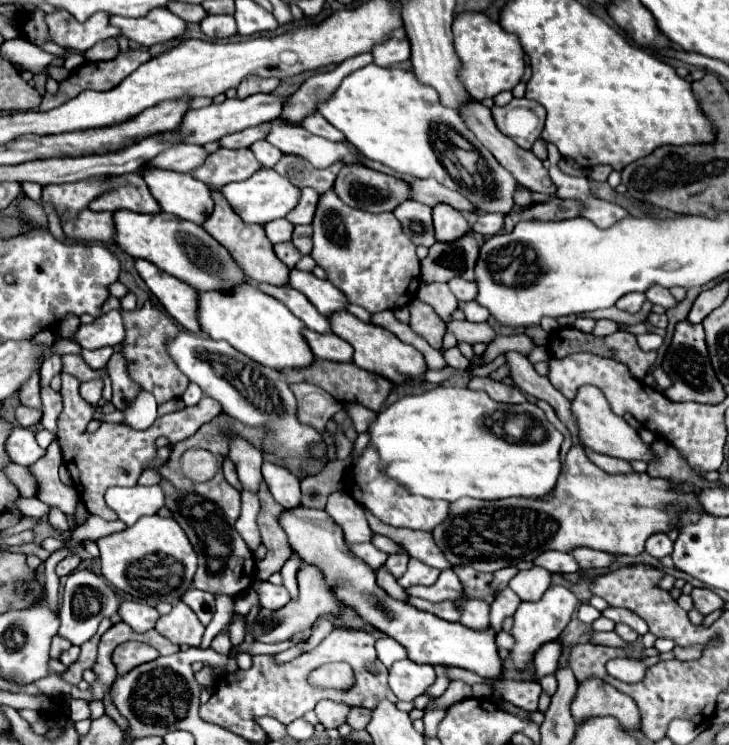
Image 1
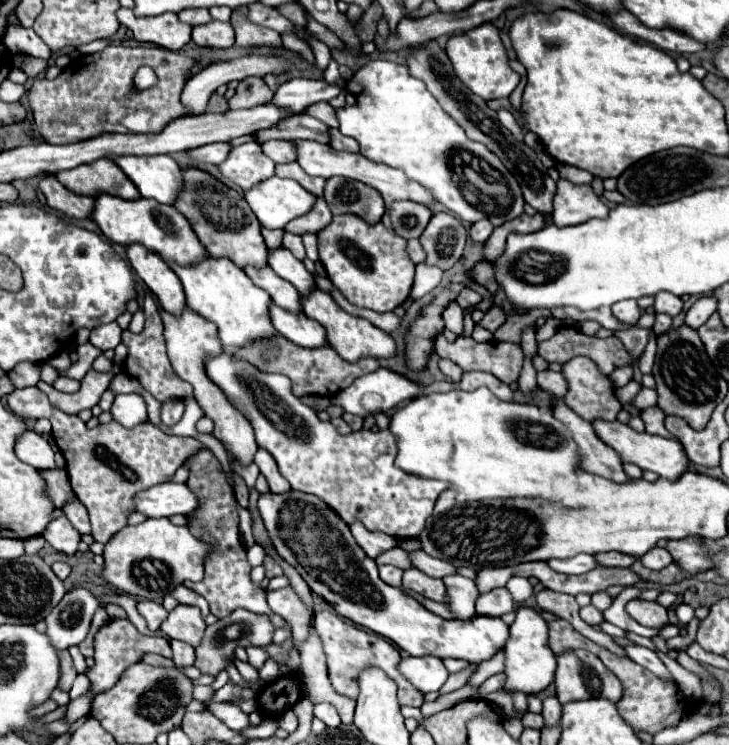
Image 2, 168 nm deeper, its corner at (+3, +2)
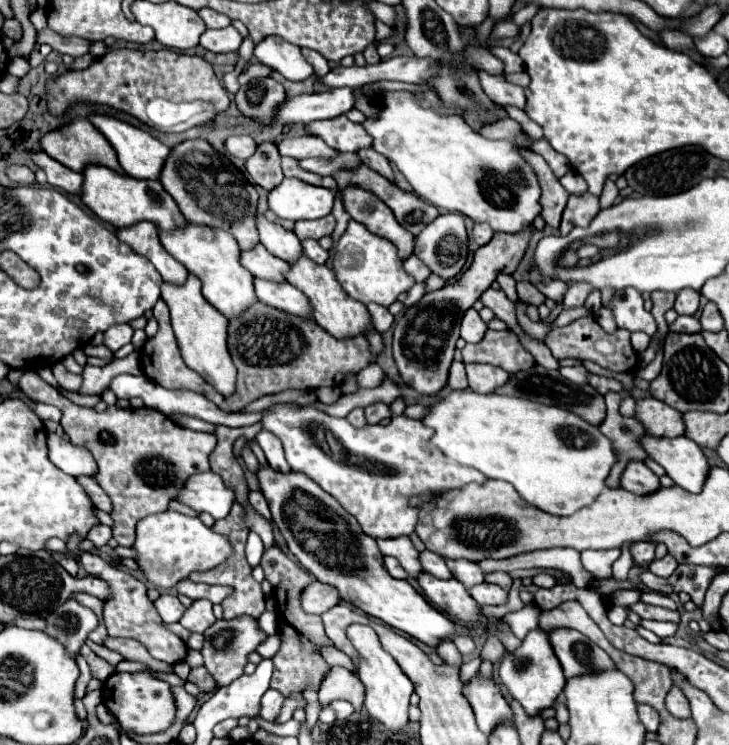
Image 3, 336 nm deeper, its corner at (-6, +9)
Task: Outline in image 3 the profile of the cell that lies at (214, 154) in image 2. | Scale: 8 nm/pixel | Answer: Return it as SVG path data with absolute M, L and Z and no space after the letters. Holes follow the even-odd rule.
M230 136L226 140L226 152L236 158L250 158L258 144L252 140L252 136Z

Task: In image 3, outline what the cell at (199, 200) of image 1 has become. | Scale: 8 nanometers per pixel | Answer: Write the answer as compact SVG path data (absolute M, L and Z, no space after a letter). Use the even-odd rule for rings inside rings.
M88 114L88 120L94 124L94 128L98 132L104 134L104 138L112 144L112 148L118 154L118 162L122 166L122 170L138 180L158 180L160 170L166 162L168 156L168 146L164 146L160 140L156 140L152 134L148 134L146 130L140 130L120 118L114 116L106 116L106 114Z

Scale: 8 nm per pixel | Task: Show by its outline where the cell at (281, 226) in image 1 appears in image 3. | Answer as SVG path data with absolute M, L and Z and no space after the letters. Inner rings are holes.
M304 240L304 242L302 242L302 248L304 248L304 254L306 254L308 258L312 258L314 262L326 264L326 260L328 260L328 250L324 250L316 240Z

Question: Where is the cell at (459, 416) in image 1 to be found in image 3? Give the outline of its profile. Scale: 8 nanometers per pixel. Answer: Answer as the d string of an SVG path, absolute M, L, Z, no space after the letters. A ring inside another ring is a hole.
M454 390L450 396L430 406L430 414L422 422L434 430L432 444L440 448L448 458L462 466L480 470L488 478L510 482L526 502L554 516L570 516L582 506L588 506L592 502L596 482L604 482L614 462L618 460L612 440L606 438L598 426L584 422L576 414L570 414L570 410L530 402L526 398Z

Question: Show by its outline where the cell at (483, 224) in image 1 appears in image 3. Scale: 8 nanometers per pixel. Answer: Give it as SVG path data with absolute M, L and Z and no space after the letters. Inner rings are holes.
M474 224L472 236L474 236L474 240L476 240L478 246L484 246L484 244L488 244L492 240L494 234L492 234L492 228L488 224Z

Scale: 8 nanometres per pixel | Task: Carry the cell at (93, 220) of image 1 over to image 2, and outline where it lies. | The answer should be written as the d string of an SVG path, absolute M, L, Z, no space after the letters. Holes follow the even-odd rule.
M55 175L41 179L41 191L47 197L47 205L71 219L89 219L95 209L95 199L87 195L71 193L67 187L63 187Z

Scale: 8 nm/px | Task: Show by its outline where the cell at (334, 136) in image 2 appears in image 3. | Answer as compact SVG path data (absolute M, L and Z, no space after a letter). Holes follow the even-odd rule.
M364 148L364 150L358 150L358 156L368 168L372 168L378 174L382 174L386 180L390 180L394 184L394 174L392 174L390 162L382 154L378 154L374 148Z

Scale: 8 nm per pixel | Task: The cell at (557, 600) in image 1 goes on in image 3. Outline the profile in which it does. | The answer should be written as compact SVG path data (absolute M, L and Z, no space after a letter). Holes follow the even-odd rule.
M532 630L524 642L514 650L504 654L502 662L500 662L500 680L502 684L508 688L508 694L522 704L522 708L526 710L528 716L540 716L542 710L554 706L558 694L564 688L564 672L562 666L548 642L546 632L542 630Z

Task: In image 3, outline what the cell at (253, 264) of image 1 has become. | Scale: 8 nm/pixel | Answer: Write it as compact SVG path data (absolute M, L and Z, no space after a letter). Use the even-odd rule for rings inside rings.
M196 138L174 146L170 150L170 158L166 158L166 166L162 168L160 184L174 198L188 222L230 232L240 250L250 250L258 242L258 230L254 222L258 192L230 162L230 158L216 152L208 140Z

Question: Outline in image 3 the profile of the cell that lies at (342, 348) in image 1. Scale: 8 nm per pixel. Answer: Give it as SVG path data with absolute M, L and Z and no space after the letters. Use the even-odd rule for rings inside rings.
M254 278L254 292L258 300L288 314L296 314L302 318L312 318L310 304L302 292L298 292L288 282L270 282L262 278Z

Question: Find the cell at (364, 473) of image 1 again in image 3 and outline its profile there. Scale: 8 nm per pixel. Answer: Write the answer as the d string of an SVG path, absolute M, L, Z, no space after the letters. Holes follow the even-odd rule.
M274 404L272 412L262 418L262 424L282 440L290 468L304 472L320 484L324 492L332 494L340 506L358 520L362 532L372 538L398 538L414 532L418 508L410 508L410 496L452 490L470 482L484 484L488 480L482 472L458 466L458 462L450 462L440 450L434 450L434 446L430 446L434 432L422 426L420 420L412 420L404 414L394 416L388 426L354 428L346 418L332 418L316 408ZM314 428L328 430L336 438L340 452L326 454L314 438Z

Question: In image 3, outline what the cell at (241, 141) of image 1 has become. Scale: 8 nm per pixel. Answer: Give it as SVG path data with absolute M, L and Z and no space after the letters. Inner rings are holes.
M346 116L310 122L308 132L322 138L330 148L338 152L358 152L360 148L372 146L366 130L362 130L360 124L350 122Z

